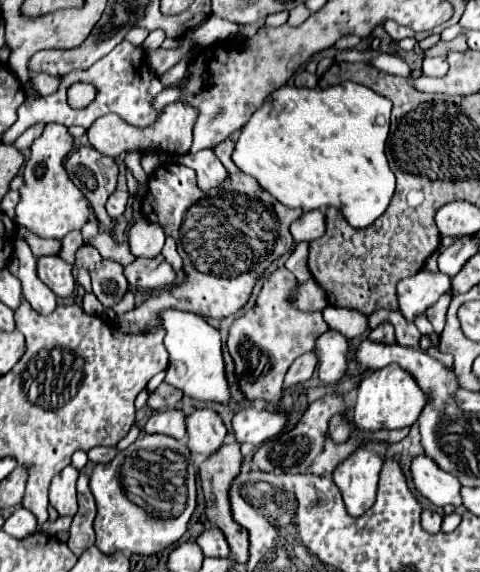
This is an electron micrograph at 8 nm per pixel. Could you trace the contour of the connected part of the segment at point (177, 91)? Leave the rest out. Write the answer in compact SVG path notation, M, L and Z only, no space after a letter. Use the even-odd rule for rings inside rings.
M171 86L171 88L163 88L163 92L155 98L157 108L165 108L169 102L177 102L177 98L181 98L183 94L183 86Z

